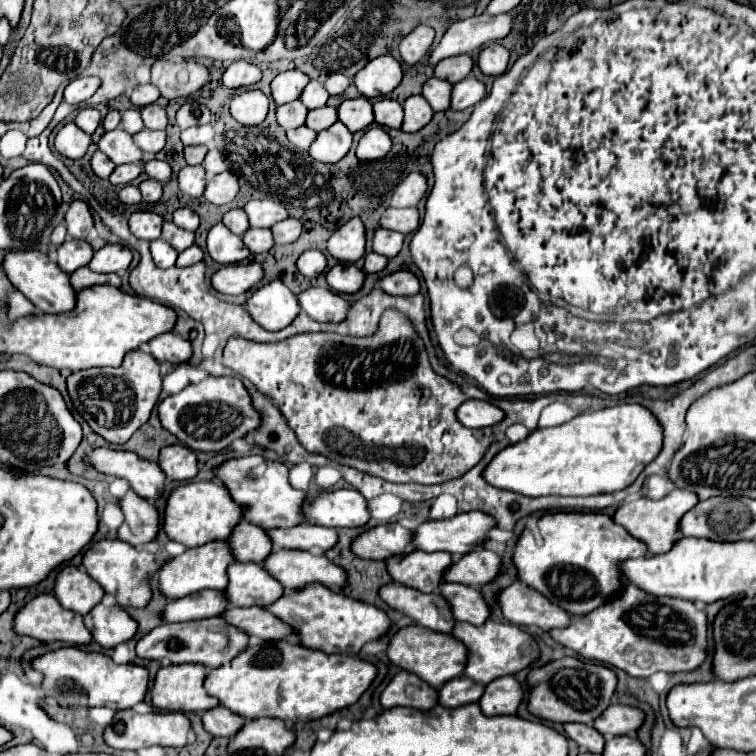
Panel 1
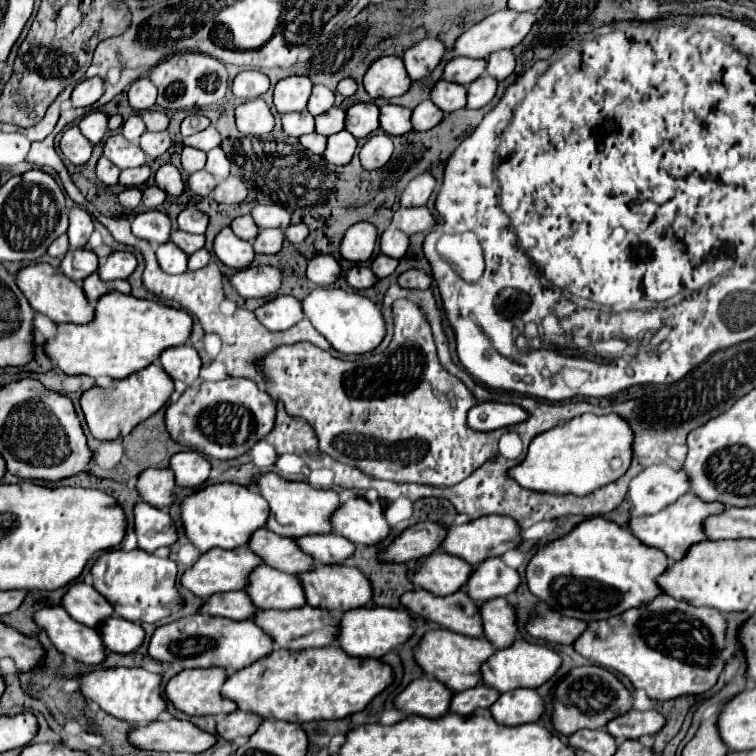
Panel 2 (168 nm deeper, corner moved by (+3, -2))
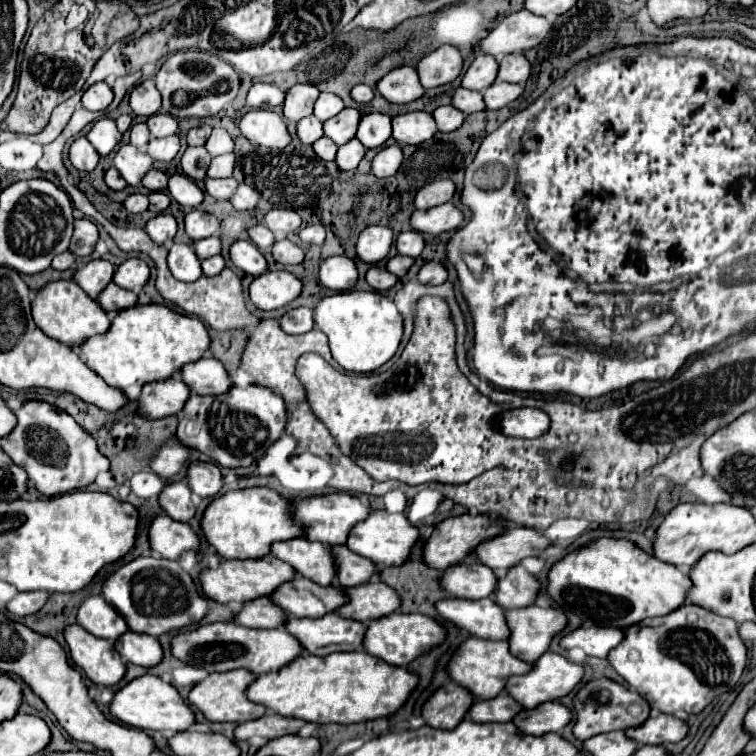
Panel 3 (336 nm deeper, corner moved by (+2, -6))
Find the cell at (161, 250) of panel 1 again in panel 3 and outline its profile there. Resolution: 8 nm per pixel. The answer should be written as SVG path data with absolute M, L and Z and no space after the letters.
M174 243L168 255L168 267L178 281L196 281L202 277L202 265L194 247L188 243Z

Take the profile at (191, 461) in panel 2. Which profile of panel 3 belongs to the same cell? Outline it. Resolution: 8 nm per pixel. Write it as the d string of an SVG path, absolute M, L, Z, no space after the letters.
M192 461L192 465L188 467L188 483L190 489L202 499L216 497L224 485L218 465L204 461Z

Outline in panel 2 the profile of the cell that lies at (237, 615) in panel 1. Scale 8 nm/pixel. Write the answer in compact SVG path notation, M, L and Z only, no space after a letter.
M303 605L299 609L287 609L287 611L259 609L253 613L251 619L273 639L275 647L283 647L283 649L291 649L291 651L301 651L301 649L309 649L309 647L325 647L331 641L335 641L335 635L337 635L337 619L329 611L315 609L309 605Z

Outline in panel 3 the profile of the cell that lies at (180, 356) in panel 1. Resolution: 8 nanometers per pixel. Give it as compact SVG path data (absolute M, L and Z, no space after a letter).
M204 357L196 363L188 363L182 369L182 381L192 389L192 393L200 395L226 393L226 389L234 385L224 365L214 357Z

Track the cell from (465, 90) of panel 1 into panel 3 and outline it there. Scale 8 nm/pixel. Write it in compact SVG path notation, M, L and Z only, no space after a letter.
M496 81L494 85L490 85L484 91L484 101L486 101L488 109L502 109L502 107L510 105L512 101L516 101L522 93L524 93L524 85L520 85L520 83L512 85L512 83Z

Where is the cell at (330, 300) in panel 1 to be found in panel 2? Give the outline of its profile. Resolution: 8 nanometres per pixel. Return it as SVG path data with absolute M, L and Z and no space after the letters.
M317 287L303 299L303 313L313 323L313 327L321 331L327 337L327 341L341 353L373 351L385 335L385 321L381 317L379 307L359 293Z

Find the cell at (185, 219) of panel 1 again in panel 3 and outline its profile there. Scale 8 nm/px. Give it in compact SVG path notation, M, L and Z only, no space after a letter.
M194 209L190 211L186 217L184 217L184 225L186 225L186 233L192 241L200 241L200 239L206 239L210 235L216 235L220 231L220 221L210 215L210 213L204 213L200 209Z

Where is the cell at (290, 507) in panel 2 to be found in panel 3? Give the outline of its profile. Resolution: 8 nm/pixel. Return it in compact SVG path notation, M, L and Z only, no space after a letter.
M332 493L326 497L310 497L310 499L302 499L302 501L294 501L292 513L298 521L304 523L306 539L320 541L326 545L342 545L342 543L346 543L350 529L354 525L358 525L358 521L364 521L370 515L370 505L366 501L362 503L362 499L356 495Z

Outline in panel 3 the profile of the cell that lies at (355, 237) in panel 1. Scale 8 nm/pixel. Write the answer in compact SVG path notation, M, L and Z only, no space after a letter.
M380 225L366 227L356 243L358 257L366 263L378 263L386 259L386 255L390 253L392 241L394 241L394 233L390 227L380 227Z

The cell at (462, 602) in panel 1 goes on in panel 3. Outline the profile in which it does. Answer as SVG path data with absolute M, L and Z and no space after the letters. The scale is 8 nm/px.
M530 605L524 609L506 611L508 627L512 631L508 643L510 653L522 661L534 663L542 653L548 651L554 635L564 631L568 619L562 611L548 607L542 609L538 605Z

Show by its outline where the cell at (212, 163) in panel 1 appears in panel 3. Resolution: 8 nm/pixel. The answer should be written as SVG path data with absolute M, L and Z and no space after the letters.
M234 153L214 157L214 159L212 159L212 165L210 165L210 169L208 169L208 177L214 177L214 179L220 179L220 177L232 177L234 163L236 163Z

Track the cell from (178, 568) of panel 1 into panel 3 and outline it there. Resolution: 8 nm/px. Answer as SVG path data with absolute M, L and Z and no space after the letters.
M274 555L270 557L264 557L264 559L246 559L246 561L222 561L218 569L204 569L200 573L200 583L202 583L202 593L208 597L208 599L214 599L218 603L234 603L234 605L240 605L240 603L246 603L246 601L252 601L252 599L258 599L258 597L268 597L274 593L274 589L278 589L282 583L288 583L296 577L296 571L276 559Z

